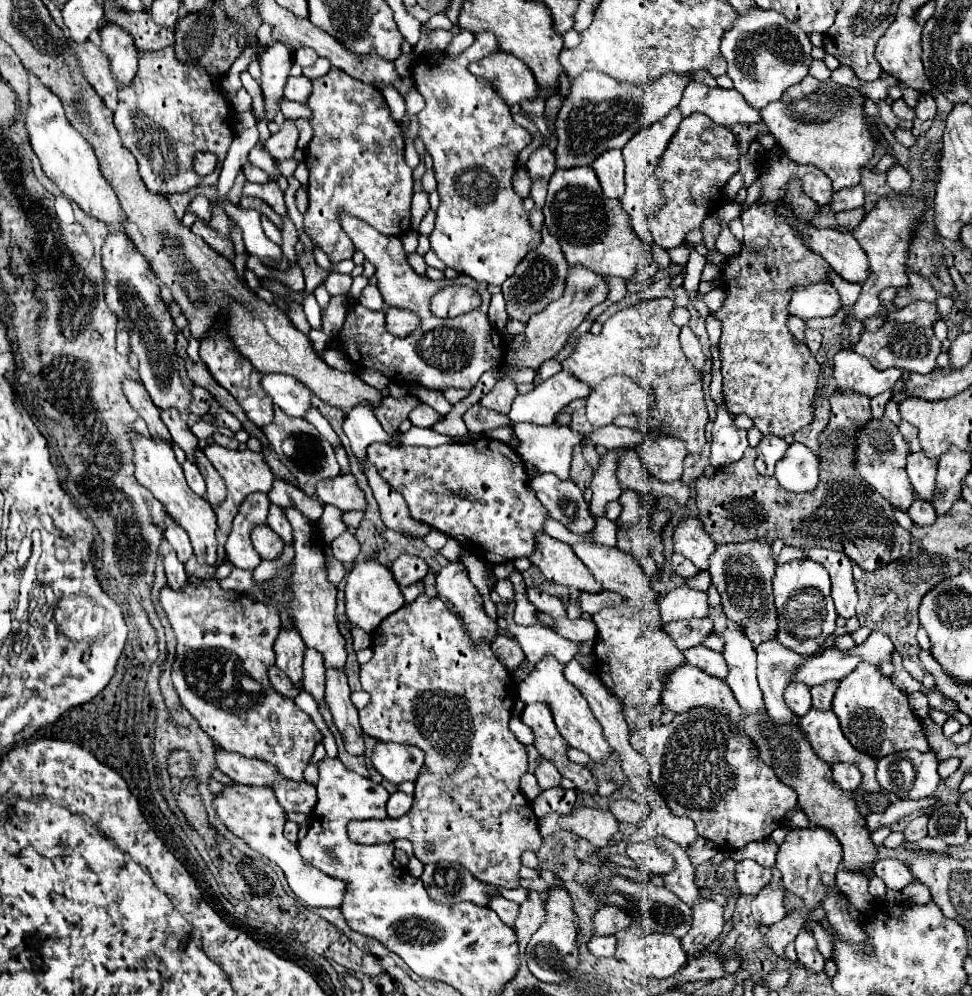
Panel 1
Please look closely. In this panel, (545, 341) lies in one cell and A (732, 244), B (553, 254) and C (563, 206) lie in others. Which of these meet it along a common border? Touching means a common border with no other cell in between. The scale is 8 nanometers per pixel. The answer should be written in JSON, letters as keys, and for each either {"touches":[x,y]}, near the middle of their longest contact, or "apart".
{"A":"apart","B":{"touches":[552,301]},"C":{"touches":[597,274]}}

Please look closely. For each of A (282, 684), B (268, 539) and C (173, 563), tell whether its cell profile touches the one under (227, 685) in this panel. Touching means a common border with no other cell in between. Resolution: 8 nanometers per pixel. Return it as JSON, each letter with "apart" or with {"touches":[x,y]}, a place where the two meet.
{"A":{"touches":[274,689]},"B":"apart","C":{"touches":[179,588]}}

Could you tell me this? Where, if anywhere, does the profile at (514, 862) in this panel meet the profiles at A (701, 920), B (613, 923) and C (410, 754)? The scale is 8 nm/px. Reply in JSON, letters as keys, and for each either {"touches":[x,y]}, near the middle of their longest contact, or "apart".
{"A":"apart","B":"apart","C":{"touches":[409,744]}}

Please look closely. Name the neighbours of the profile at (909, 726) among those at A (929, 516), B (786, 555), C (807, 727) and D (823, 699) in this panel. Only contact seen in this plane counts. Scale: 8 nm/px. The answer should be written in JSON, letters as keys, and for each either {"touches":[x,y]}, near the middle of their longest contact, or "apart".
{"A":"apart","B":"apart","C":{"touches":[848,739]},"D":{"touches":[833,695]}}

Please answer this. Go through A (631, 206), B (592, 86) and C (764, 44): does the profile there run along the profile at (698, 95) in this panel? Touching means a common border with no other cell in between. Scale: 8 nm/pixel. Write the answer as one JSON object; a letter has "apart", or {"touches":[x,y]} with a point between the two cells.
{"A":{"touches":[680,112]},"B":{"touches":[682,93]},"C":{"touches":[745,100]}}

